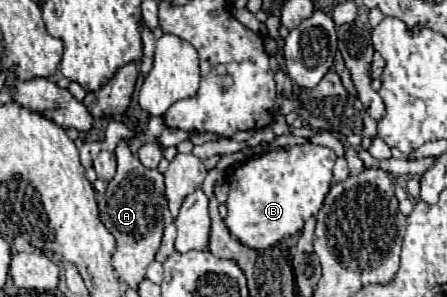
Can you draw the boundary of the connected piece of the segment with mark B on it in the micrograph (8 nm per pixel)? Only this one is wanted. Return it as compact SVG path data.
M304 144L288 150L272 150L238 164L228 178L226 228L240 244L252 250L268 250L282 238L294 236L302 230L304 222L320 210L332 184L334 162L334 150Z

